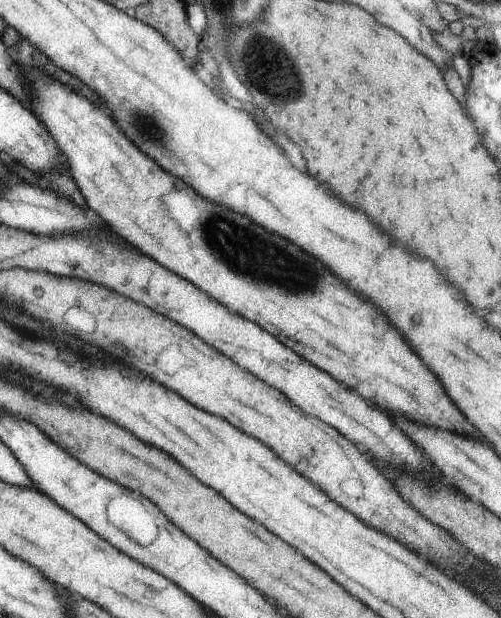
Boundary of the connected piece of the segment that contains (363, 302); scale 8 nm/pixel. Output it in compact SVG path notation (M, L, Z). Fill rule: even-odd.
M31 67L25 73L25 79L29 81L27 85L31 95L29 109L45 125L49 135L55 139L59 151L65 155L65 161L71 169L71 177L79 185L79 191L85 195L87 205L93 211L101 213L109 227L117 229L119 237L135 243L135 247L143 255L151 255L159 265L191 281L193 285L209 293L209 297L231 309L234 314L253 321L267 333L278 338L283 345L295 349L299 357L309 359L315 367L331 373L337 381L341 379L345 385L355 389L371 404L388 413L405 415L409 421L415 421L425 427L445 429L479 439L477 429L449 399L439 377L421 361L421 357L415 351L411 351L411 345L401 335L401 331L389 323L385 313L373 301L365 299L357 291L353 293L353 289L347 287L329 267L325 267L323 261L303 251L289 239L267 231L253 219L233 213L231 209L221 207L209 199L195 197L199 195L197 191L193 191L187 183L181 183L181 179L175 179L171 173L163 171L133 141L129 141L113 117L103 113L89 99L81 97L79 93L73 93L73 89L53 79L45 71ZM291 289L299 297L291 297Z

